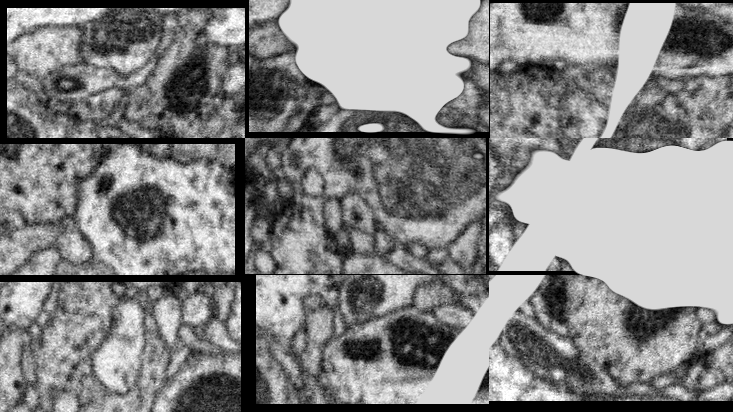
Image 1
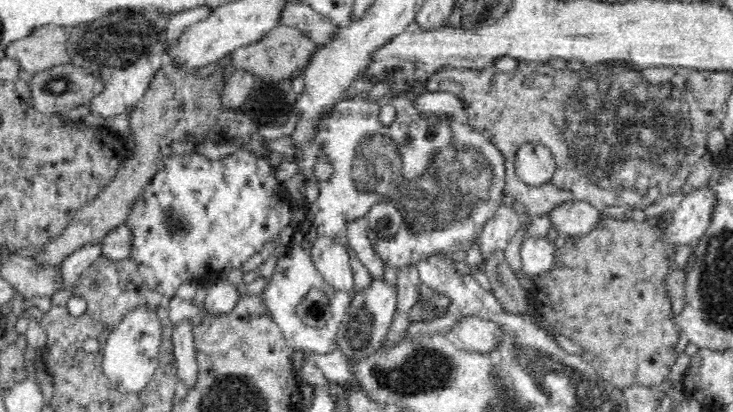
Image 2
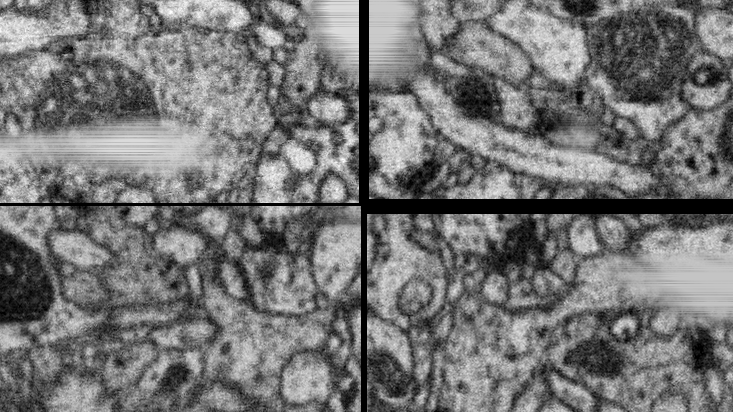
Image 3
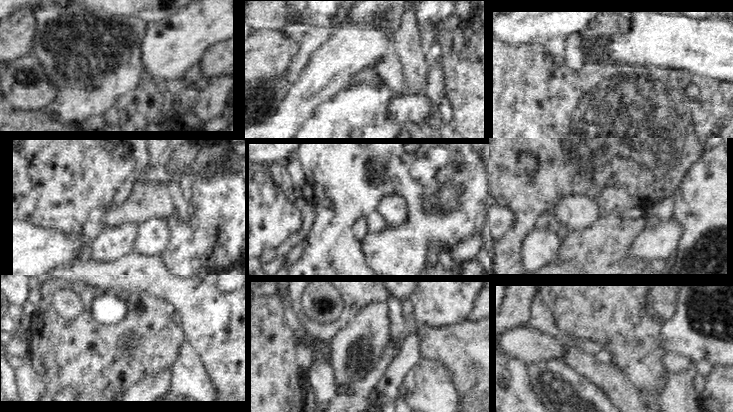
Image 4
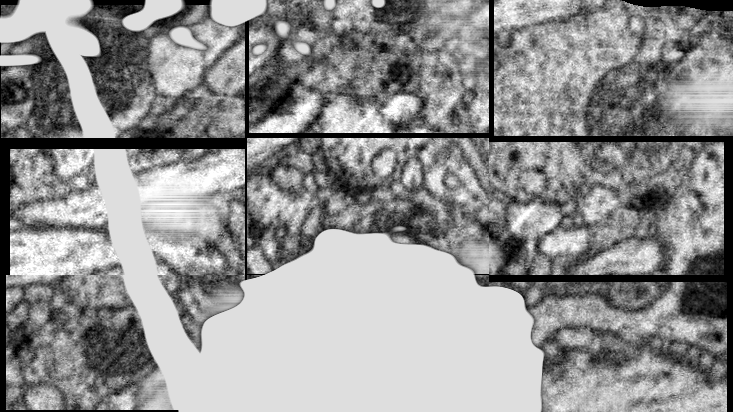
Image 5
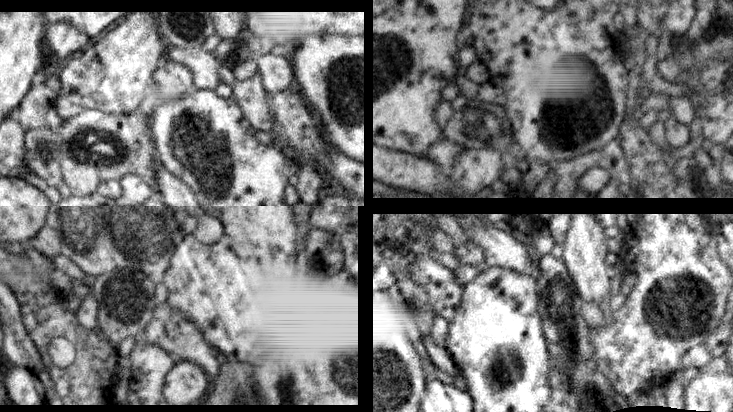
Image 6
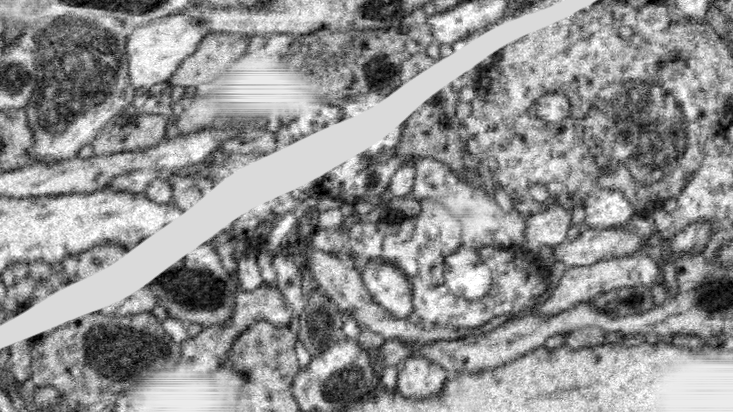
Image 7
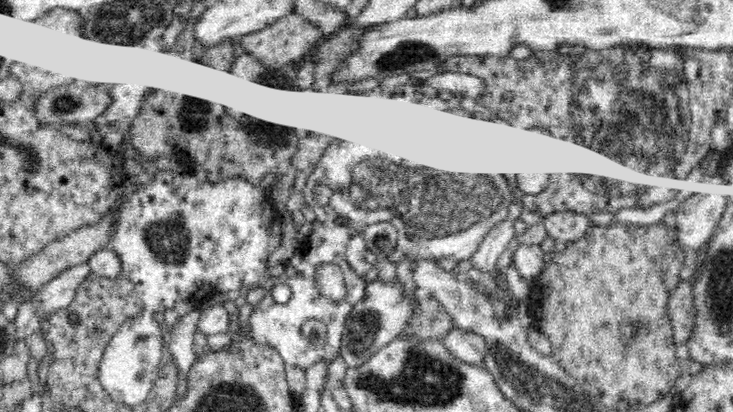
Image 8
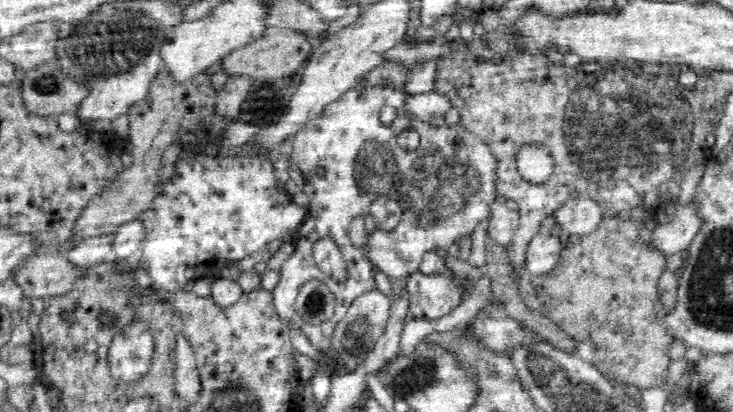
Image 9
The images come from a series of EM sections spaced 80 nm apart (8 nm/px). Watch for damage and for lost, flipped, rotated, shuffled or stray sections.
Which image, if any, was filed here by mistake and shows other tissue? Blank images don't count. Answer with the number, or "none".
6

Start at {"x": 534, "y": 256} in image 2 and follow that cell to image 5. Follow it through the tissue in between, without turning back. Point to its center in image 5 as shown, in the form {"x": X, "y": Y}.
{"x": 555, "y": 244}

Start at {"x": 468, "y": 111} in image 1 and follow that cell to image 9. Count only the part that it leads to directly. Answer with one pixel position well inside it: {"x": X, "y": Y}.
{"x": 419, "y": 107}

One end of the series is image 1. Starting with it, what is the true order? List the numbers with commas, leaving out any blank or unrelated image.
1, 8, 2, 9, 4, 3, 5, 7

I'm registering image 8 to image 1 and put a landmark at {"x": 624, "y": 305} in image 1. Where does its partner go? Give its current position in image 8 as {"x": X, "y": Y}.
{"x": 603, "y": 326}

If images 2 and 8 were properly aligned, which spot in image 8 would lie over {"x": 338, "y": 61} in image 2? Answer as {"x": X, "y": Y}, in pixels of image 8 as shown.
{"x": 340, "y": 49}

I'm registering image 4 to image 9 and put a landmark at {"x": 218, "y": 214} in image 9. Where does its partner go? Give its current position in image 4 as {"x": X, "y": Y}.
{"x": 230, "y": 216}

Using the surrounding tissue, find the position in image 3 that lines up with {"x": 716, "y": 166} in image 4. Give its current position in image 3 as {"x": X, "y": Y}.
{"x": 1, "y": 163}

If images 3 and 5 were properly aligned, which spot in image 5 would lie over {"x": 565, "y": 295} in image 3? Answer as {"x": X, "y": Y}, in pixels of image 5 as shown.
{"x": 187, "y": 279}

